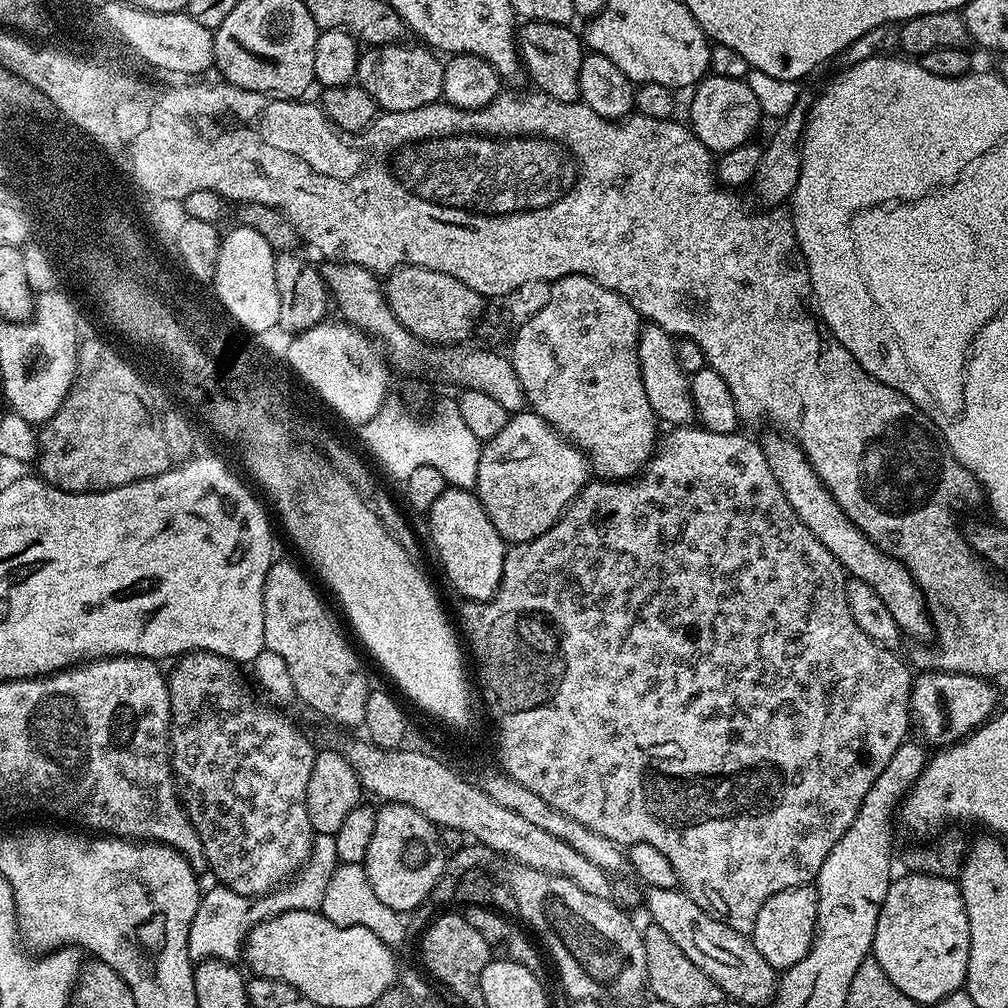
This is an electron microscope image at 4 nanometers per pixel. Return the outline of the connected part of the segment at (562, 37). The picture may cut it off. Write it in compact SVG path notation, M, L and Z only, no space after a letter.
M530 20L519 29L518 47L523 71L536 83L533 85L550 98L558 98L558 102L574 104L580 100L580 71L586 48L572 30L566 24Z

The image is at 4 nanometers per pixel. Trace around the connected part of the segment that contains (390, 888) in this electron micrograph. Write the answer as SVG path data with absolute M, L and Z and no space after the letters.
M385 803L377 811L374 838L370 838L370 850L366 854L363 867L379 901L396 912L407 914L411 908L418 907L435 890L436 883L445 875L446 853L444 854L444 848L440 845L439 834L441 835L437 825L432 824L422 814L418 814L418 810L405 804Z

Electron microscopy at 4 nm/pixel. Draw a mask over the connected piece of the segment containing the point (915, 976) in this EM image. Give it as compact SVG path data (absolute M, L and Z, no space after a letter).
M919 874L897 875L888 887L886 902L878 914L878 926L874 930L871 955L886 970L886 978L921 1006L934 1006L946 994L959 992L968 979L970 958L970 926L966 918L966 906L956 880L943 880L937 876Z

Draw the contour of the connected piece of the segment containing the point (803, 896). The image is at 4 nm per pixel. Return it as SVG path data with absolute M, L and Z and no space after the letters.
M803 884L797 888L787 888L762 902L762 910L758 910L758 918L754 918L754 930L750 938L758 954L762 954L762 958L766 958L772 968L783 970L806 958L812 948L817 918L818 894L815 887Z

